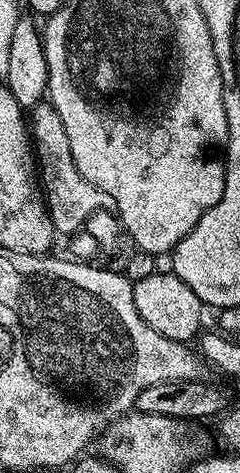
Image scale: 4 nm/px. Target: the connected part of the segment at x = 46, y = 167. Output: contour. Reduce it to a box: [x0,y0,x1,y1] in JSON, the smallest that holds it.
[28,103,114,235]

